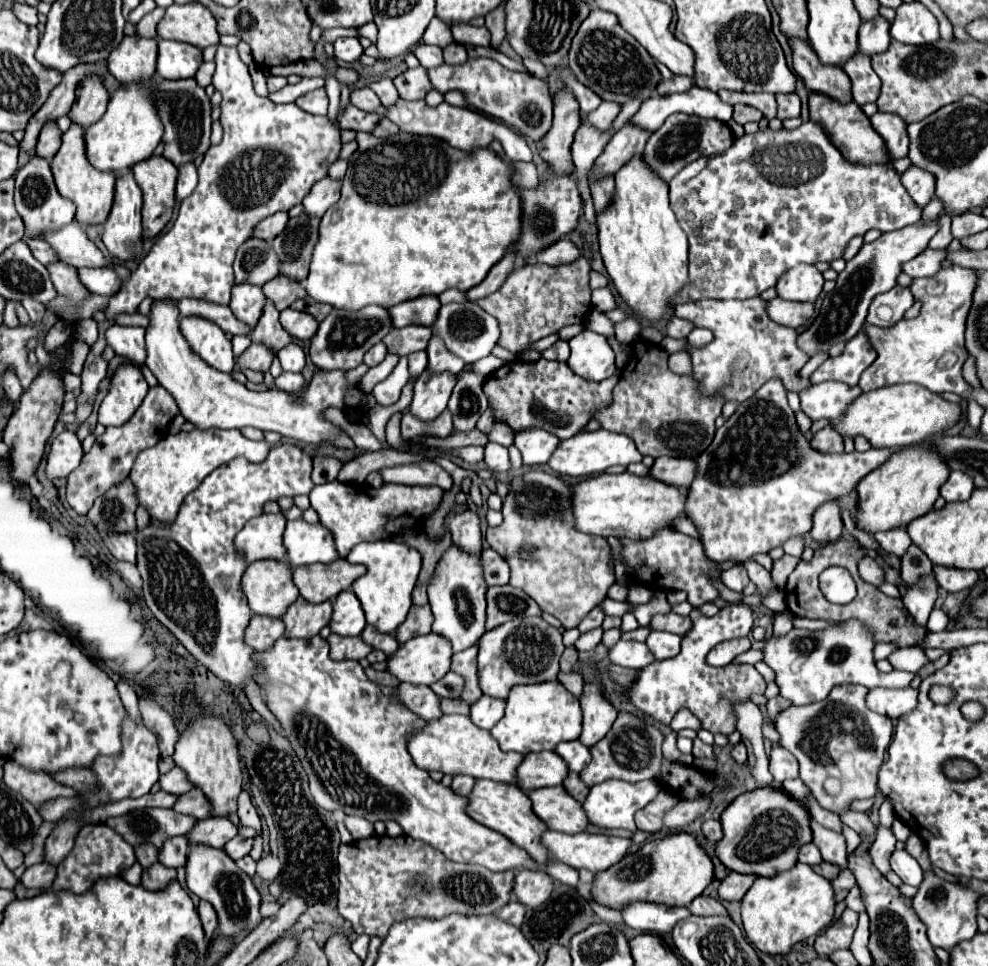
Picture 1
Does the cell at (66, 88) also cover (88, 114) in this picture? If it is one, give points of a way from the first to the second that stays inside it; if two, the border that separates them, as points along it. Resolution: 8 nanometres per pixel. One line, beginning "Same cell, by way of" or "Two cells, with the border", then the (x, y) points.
Two cells, with the border (69, 115), (75, 102), (75, 91), (77, 91), (78, 84), (84, 76), (101, 76), (111, 95)

